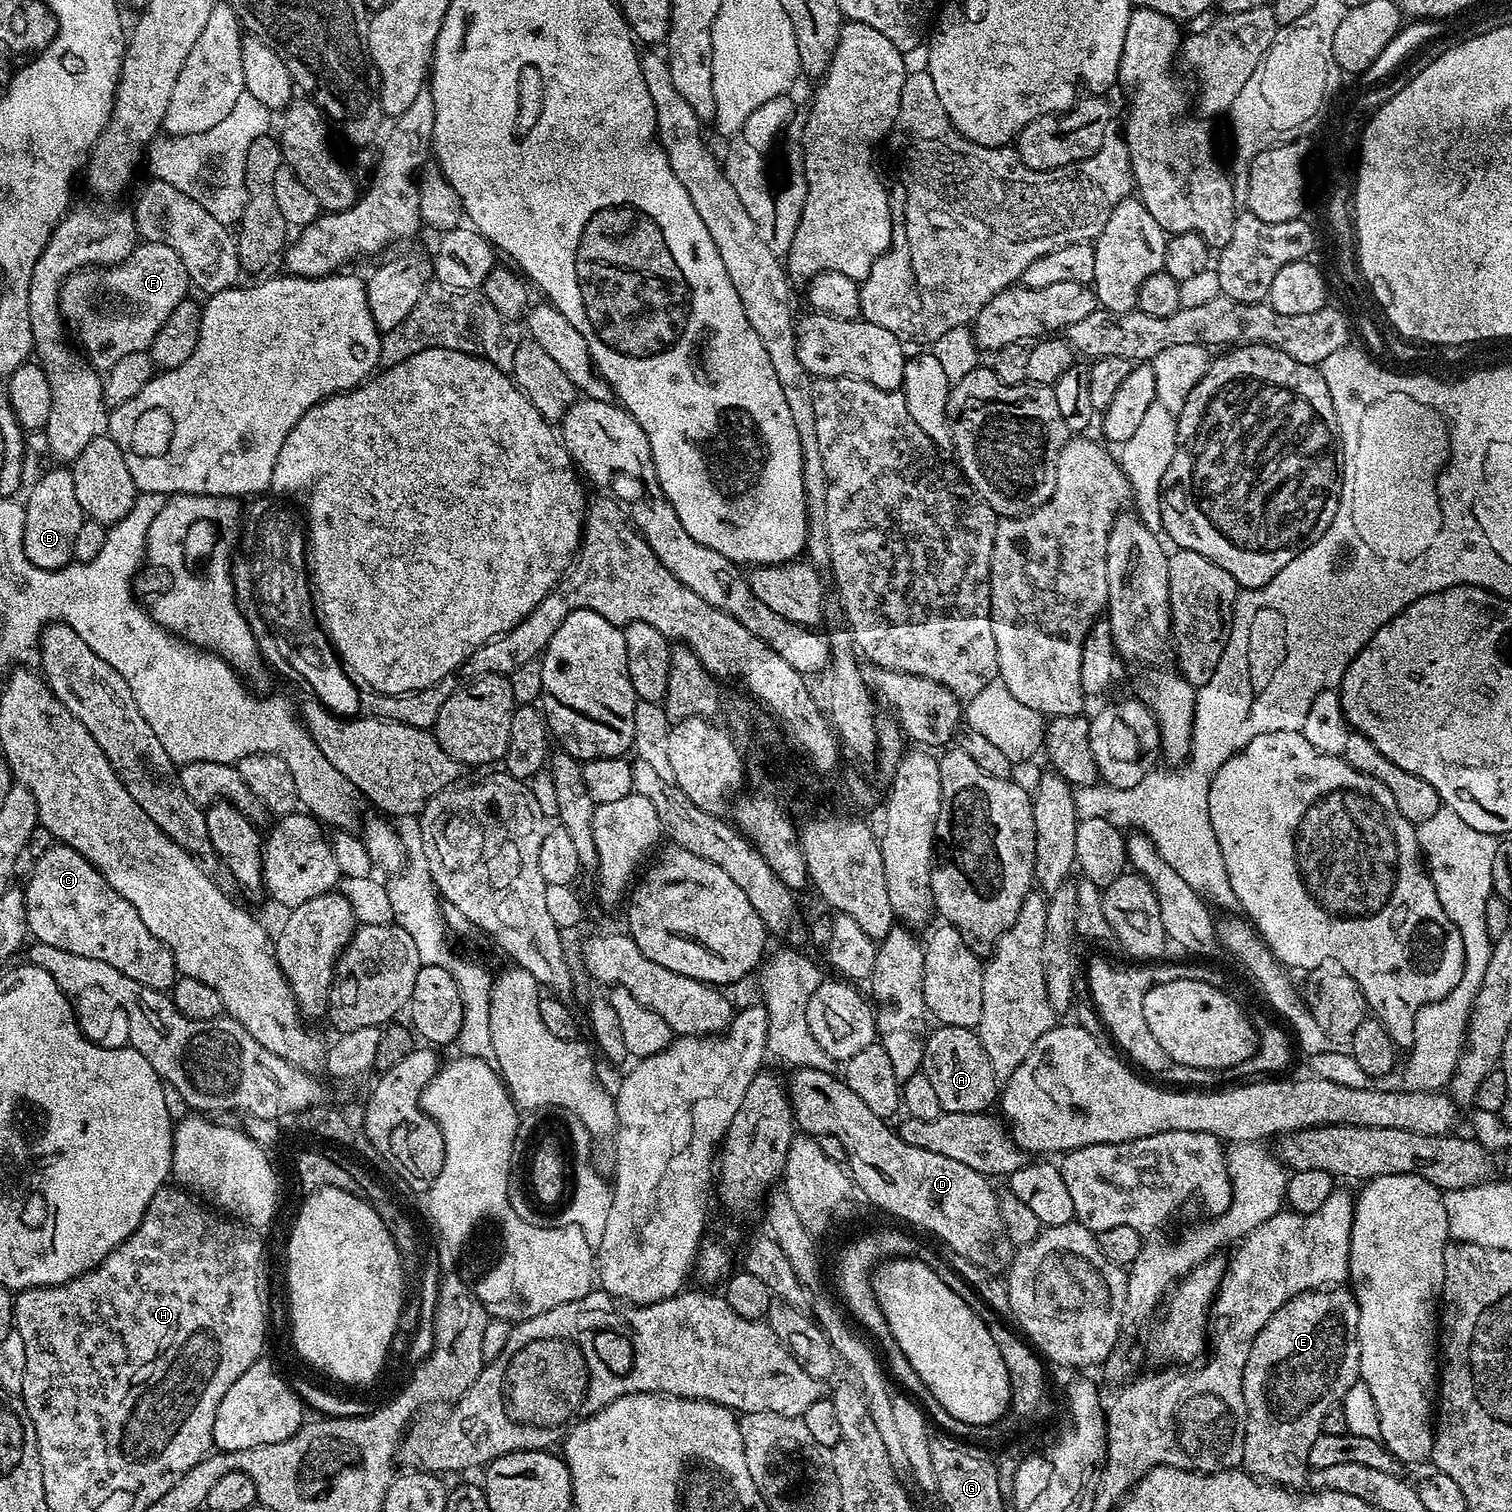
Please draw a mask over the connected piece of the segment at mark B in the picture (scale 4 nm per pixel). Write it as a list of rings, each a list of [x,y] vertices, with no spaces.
[[[64,466],[52,468],[32,489],[28,492],[28,500],[23,501],[24,513],[26,514],[26,526],[24,527],[24,549],[26,558],[34,566],[42,570],[58,570],[65,568],[74,560],[74,538],[78,538],[78,530],[82,530],[86,519],[82,506],[78,506],[78,494],[74,494],[74,478],[71,471]]]

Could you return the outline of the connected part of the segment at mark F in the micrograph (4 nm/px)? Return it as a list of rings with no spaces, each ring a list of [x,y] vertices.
[[[152,241],[140,242],[132,251],[131,260],[115,266],[89,266],[70,274],[60,289],[60,311],[71,333],[73,330],[84,343],[82,352],[88,363],[97,370],[107,370],[114,366],[114,362],[126,358],[126,354],[148,352],[154,342],[154,334],[158,334],[166,318],[174,314],[174,306],[186,299],[188,290],[190,281],[179,255],[170,246]]]

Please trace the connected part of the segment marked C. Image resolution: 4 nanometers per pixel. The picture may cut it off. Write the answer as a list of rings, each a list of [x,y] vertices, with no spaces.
[[[56,842],[45,853],[35,857],[34,864],[36,865],[33,866],[32,873],[28,876],[28,884],[23,885],[26,922],[33,941],[46,946],[58,946],[58,950],[70,950],[70,954],[83,954],[85,958],[99,958],[102,962],[110,962],[110,966],[114,966],[114,970],[122,970],[122,974],[126,974],[126,978],[134,978],[134,982],[142,982],[142,986],[150,986],[161,990],[171,989],[178,979],[178,973],[170,950],[158,938],[154,938],[154,934],[150,934],[150,930],[146,930],[146,922],[142,922],[142,918],[138,918],[138,910],[134,910],[134,906],[130,902],[126,902],[126,898],[122,898],[118,894],[118,890],[114,890],[114,886],[110,886],[110,882],[106,882],[106,878],[102,878],[100,871],[86,858],[82,858],[82,854],[78,854],[78,850]]]

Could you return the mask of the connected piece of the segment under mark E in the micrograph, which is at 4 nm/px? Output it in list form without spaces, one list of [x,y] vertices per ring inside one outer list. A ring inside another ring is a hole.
[[[1344,1286],[1303,1292],[1290,1298],[1258,1330],[1242,1374],[1242,1398],[1246,1402],[1243,1471],[1269,1484],[1300,1486],[1308,1479],[1308,1455],[1314,1438],[1322,1431],[1324,1416],[1343,1401],[1346,1390],[1360,1380],[1358,1306]]]

